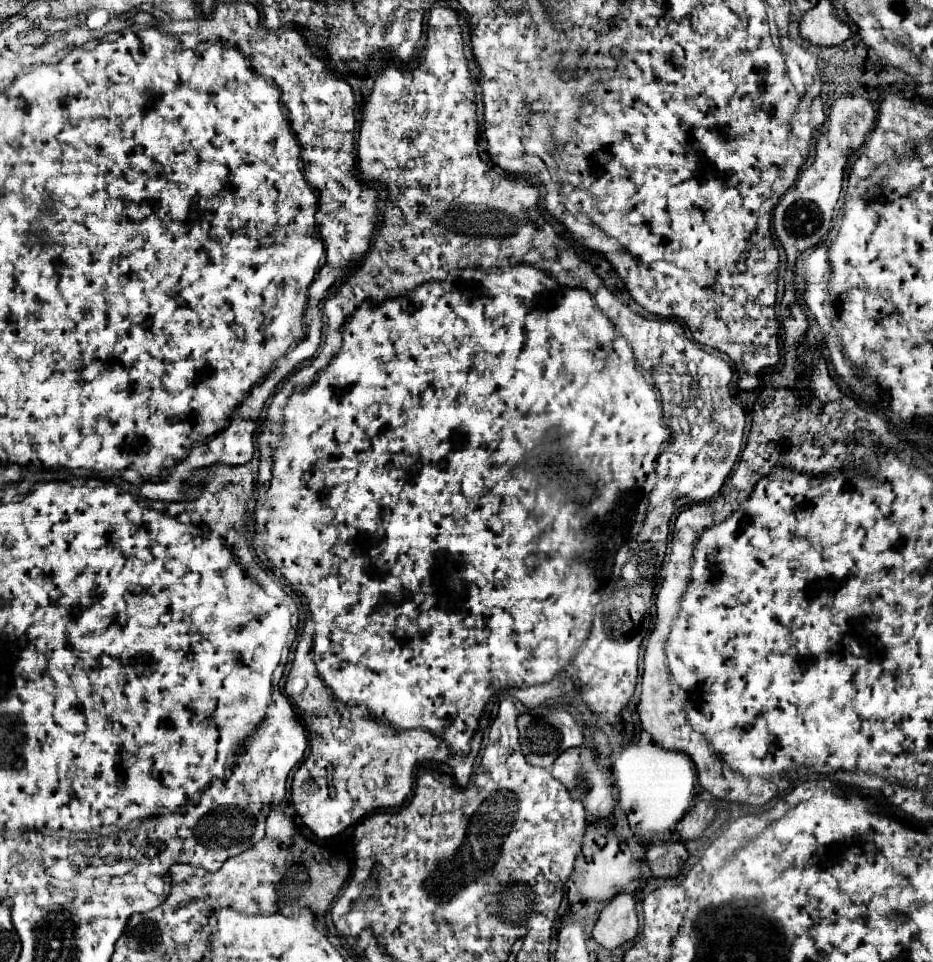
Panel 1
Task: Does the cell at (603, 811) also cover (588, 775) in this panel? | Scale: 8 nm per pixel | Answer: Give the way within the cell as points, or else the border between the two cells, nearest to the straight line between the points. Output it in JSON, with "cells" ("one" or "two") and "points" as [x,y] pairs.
{"cells":"one","points":[[599,791]]}

